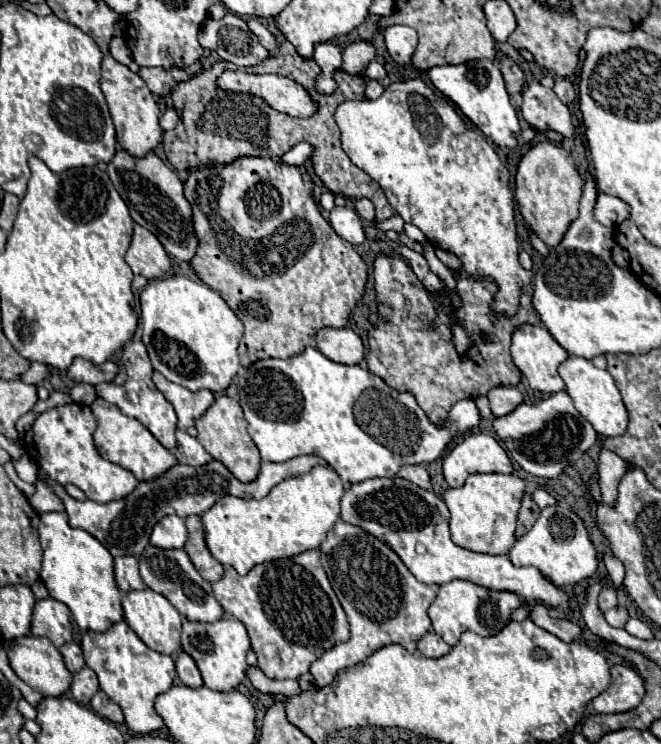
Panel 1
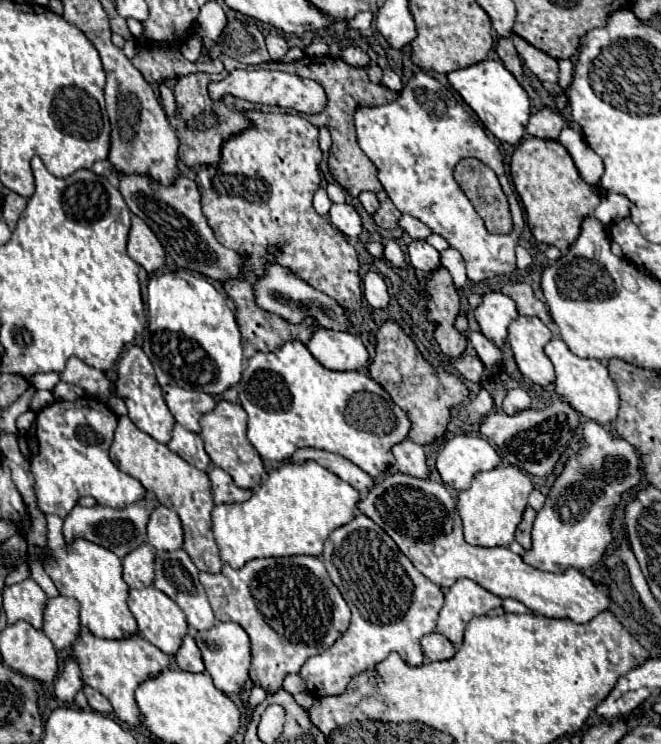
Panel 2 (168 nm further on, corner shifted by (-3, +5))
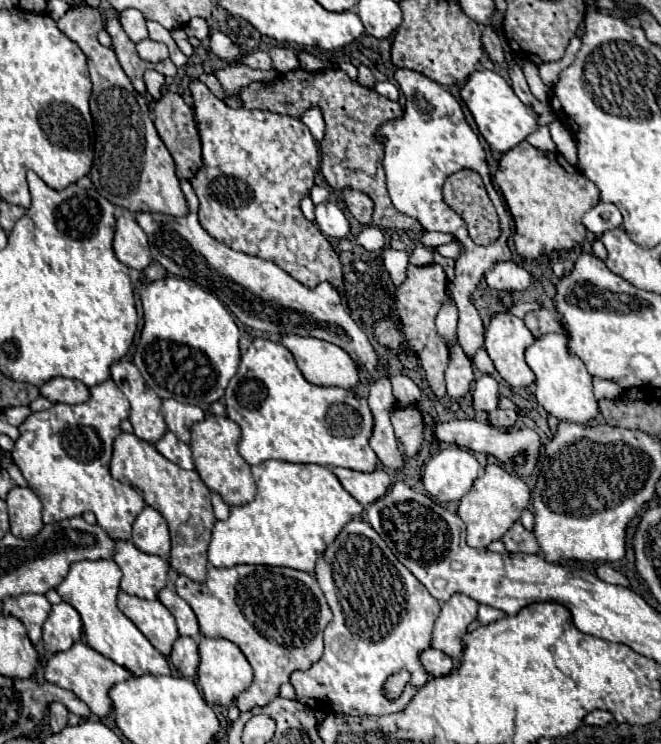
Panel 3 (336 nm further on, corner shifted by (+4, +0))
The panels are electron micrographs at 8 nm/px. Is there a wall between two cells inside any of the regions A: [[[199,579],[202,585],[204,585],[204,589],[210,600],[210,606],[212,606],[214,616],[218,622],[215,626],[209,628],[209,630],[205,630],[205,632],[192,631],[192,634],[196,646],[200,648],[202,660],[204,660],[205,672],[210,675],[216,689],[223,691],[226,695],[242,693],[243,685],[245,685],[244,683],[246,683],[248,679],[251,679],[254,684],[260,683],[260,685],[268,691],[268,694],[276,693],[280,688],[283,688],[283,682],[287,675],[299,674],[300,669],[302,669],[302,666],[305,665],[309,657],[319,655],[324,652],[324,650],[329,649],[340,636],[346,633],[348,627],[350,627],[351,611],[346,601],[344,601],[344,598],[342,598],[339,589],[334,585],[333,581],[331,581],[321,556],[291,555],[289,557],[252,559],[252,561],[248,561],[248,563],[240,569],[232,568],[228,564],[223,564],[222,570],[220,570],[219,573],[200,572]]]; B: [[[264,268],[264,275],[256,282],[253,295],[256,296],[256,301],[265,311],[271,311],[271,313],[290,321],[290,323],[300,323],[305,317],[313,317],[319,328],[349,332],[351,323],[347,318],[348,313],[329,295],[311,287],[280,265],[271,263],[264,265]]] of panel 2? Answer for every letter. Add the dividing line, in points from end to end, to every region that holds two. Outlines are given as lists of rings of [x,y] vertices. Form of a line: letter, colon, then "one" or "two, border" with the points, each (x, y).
A: two, border (218, 621), (225, 619), (233, 620), (247, 634), (250, 643), (249, 678)
B: one

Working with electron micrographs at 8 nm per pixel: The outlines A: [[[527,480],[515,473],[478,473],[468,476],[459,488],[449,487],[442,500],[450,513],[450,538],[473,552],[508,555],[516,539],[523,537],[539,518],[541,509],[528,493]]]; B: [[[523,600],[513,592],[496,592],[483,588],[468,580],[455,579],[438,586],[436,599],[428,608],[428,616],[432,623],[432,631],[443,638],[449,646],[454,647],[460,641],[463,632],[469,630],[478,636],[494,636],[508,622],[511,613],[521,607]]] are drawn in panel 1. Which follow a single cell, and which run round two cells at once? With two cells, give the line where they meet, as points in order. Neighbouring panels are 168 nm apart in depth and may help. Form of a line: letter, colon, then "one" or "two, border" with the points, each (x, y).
A: two, border (528, 493), (521, 500), (518, 509), (514, 532), (516, 538)
B: one

